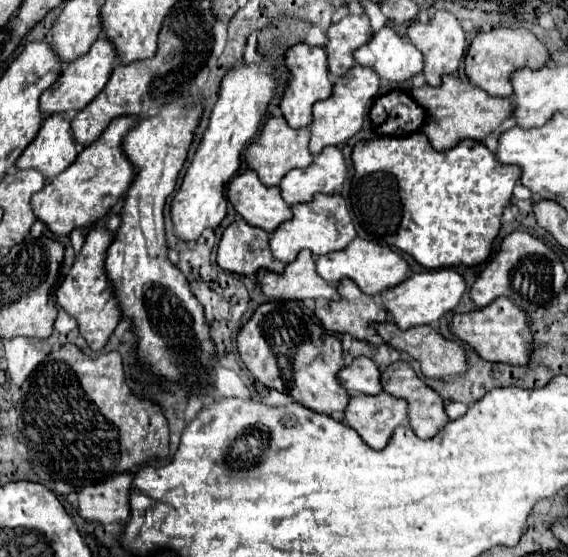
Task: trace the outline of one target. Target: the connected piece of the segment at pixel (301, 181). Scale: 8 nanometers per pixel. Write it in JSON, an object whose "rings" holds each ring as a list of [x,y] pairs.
{"rings":[[[327,146],[307,168],[295,168],[285,174],[279,188],[285,202],[311,202],[315,194],[337,194],[347,180],[347,164],[337,146]]]}

